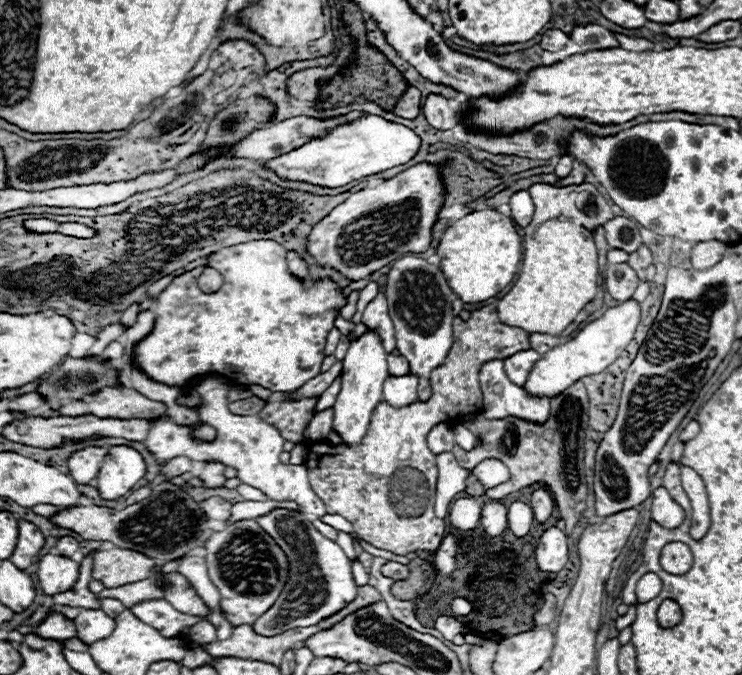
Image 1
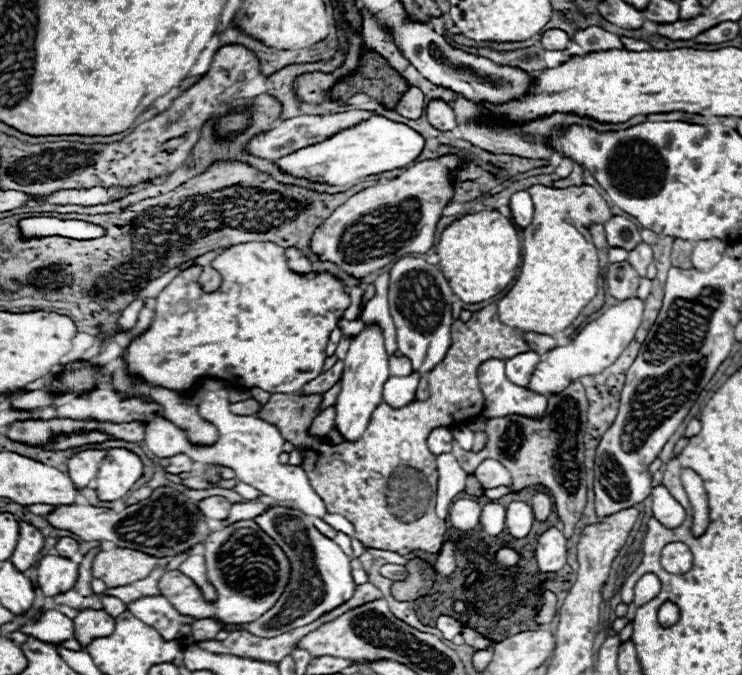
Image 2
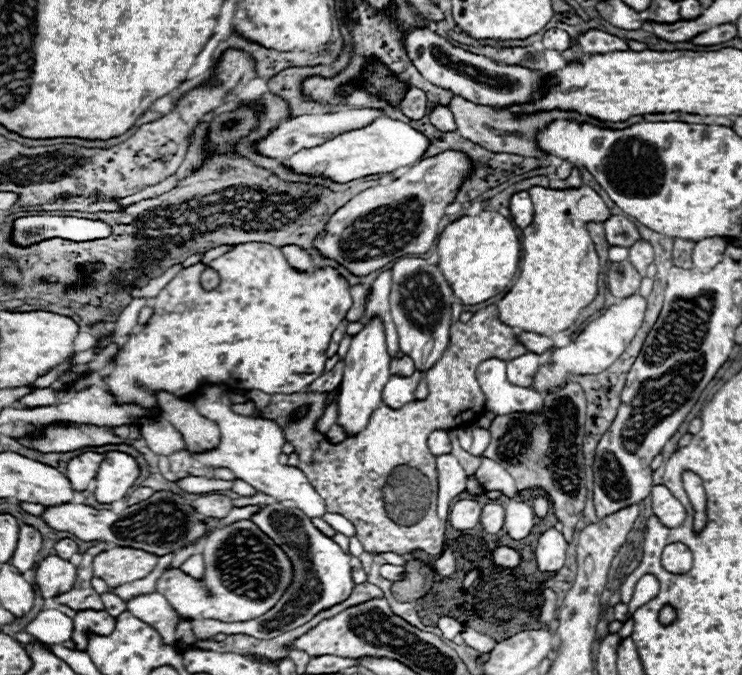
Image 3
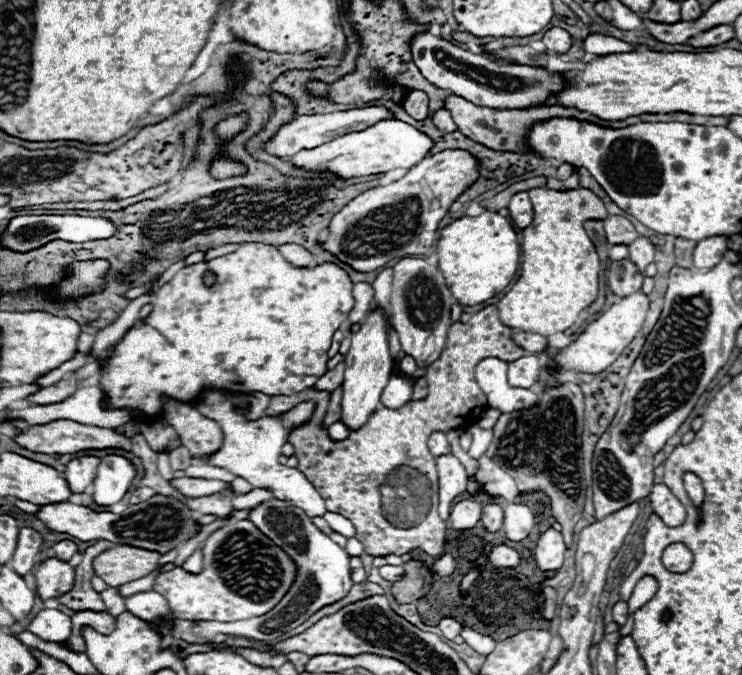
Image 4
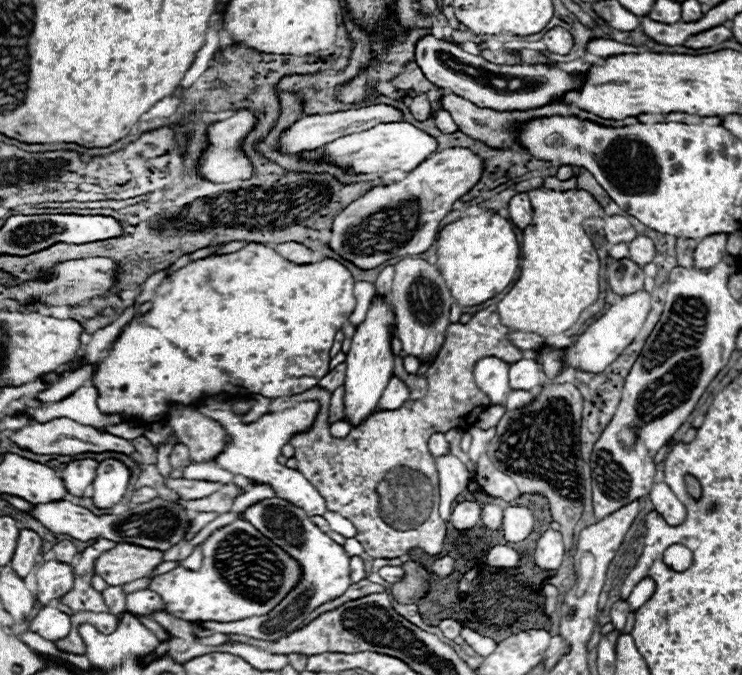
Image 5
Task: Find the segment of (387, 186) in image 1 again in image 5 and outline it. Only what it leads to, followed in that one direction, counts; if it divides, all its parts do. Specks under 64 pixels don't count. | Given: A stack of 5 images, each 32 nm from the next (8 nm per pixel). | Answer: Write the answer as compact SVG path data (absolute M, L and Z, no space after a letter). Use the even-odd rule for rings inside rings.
M446 148L418 164L404 180L376 186L346 206L332 222L328 246L356 268L372 270L394 256L426 252L440 230L440 220L482 176L484 162L468 148Z

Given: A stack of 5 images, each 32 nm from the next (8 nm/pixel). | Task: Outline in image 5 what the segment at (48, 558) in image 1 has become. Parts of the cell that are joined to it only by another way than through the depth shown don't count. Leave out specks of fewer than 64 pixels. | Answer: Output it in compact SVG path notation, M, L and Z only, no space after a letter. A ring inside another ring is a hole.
M50 560L44 562L38 572L36 572L36 582L38 582L38 592L36 598L46 604L48 600L62 598L66 592L72 590L74 584L74 570L70 564Z

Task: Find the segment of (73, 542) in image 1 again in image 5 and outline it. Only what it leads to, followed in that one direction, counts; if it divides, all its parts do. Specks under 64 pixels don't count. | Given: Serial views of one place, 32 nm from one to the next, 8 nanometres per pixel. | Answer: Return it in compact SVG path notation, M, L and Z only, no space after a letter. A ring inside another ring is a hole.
M62 540L62 542L54 544L54 546L48 552L41 554L38 557L38 562L43 564L49 560L60 560L60 562L70 564L70 562L72 562L72 556L74 556L76 552L78 552L78 550L76 550L76 546L74 546L72 542Z

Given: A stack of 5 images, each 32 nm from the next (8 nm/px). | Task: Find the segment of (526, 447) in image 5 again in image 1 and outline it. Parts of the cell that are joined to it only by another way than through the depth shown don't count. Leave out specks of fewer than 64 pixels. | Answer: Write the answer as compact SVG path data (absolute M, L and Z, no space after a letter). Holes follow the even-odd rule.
M578 380L574 386L570 386L570 390L564 390L558 398L550 400L550 404L552 404L552 416L544 426L524 422L518 418L486 420L482 418L482 414L476 416L464 414L458 424L472 430L480 440L480 444L474 446L470 452L466 452L455 443L452 452L464 468L474 468L478 462L488 458L498 458L508 466L510 480L496 488L486 490L486 496L492 500L500 500L510 492L522 490L534 482L544 482L552 492L552 498L560 510L562 520L566 522L566 534L570 534L586 508L584 434L588 424L590 400L584 384Z

